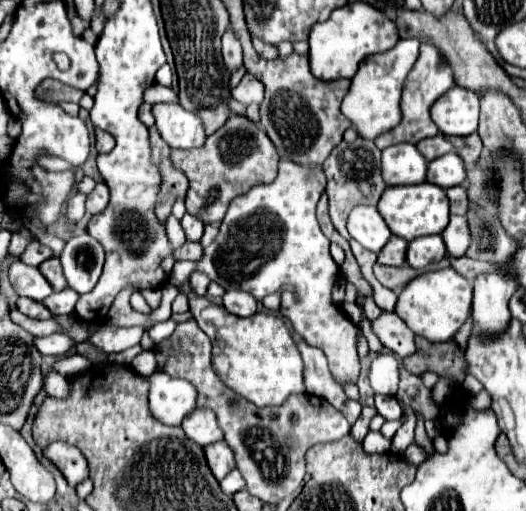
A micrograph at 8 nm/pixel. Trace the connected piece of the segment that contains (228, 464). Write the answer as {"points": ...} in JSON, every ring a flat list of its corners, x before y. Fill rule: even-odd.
{"points":[[221,440,221,442,215,442,215,444,209,444,203,448,205,452,205,458,207,458,207,464,213,472,213,476,221,482,233,468,235,468,235,458,233,458,233,452,229,450,227,442]]}

